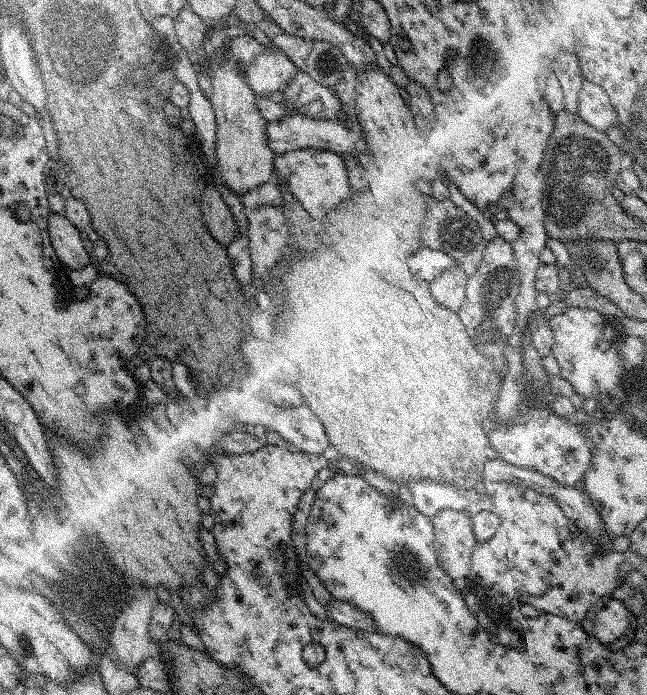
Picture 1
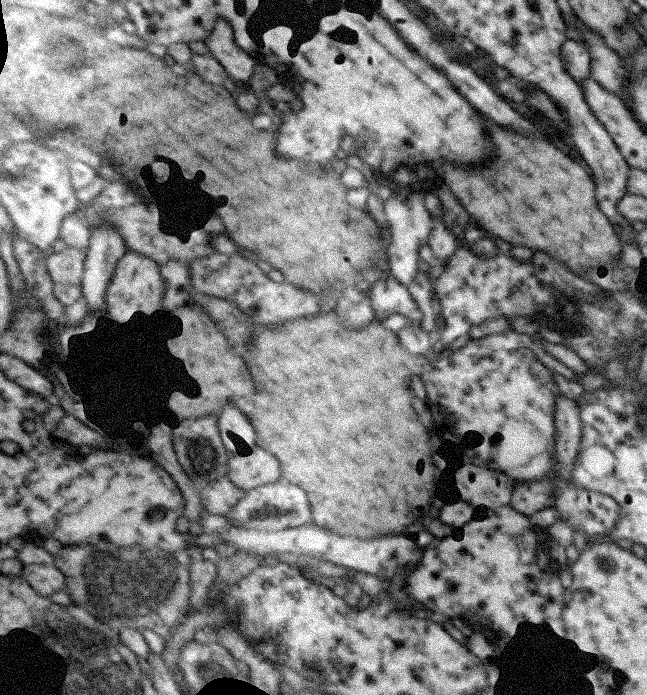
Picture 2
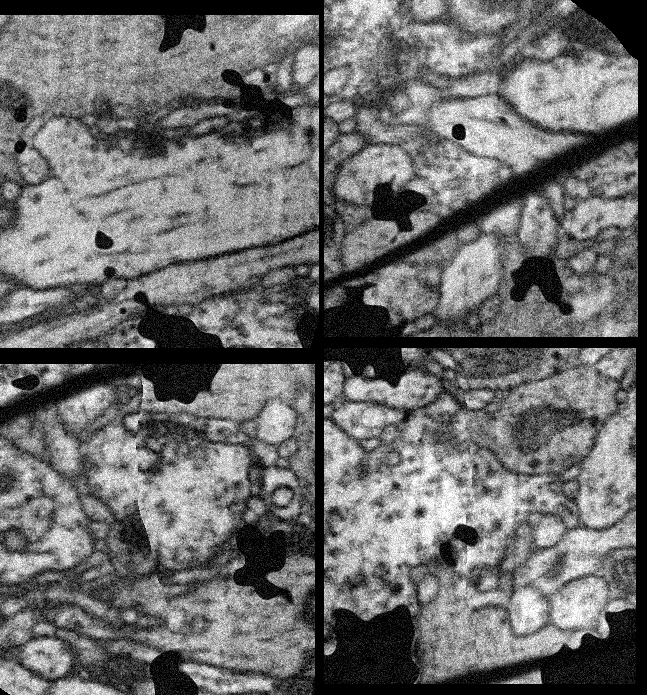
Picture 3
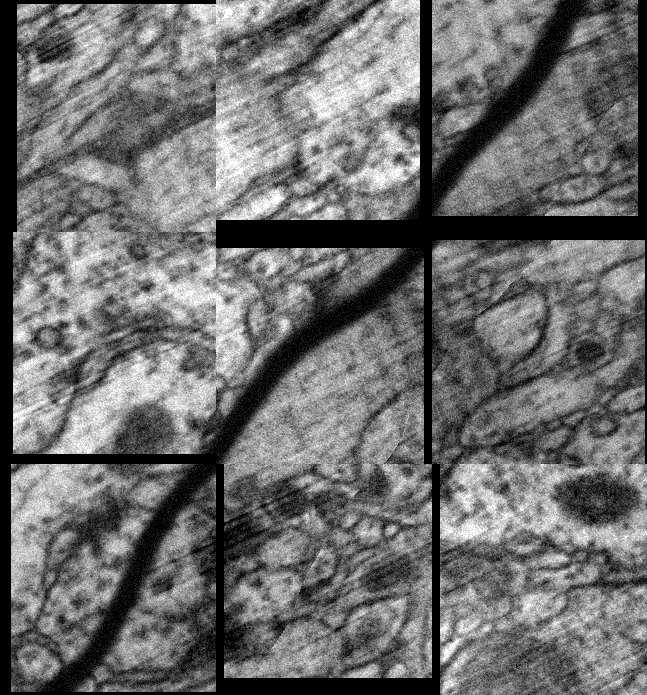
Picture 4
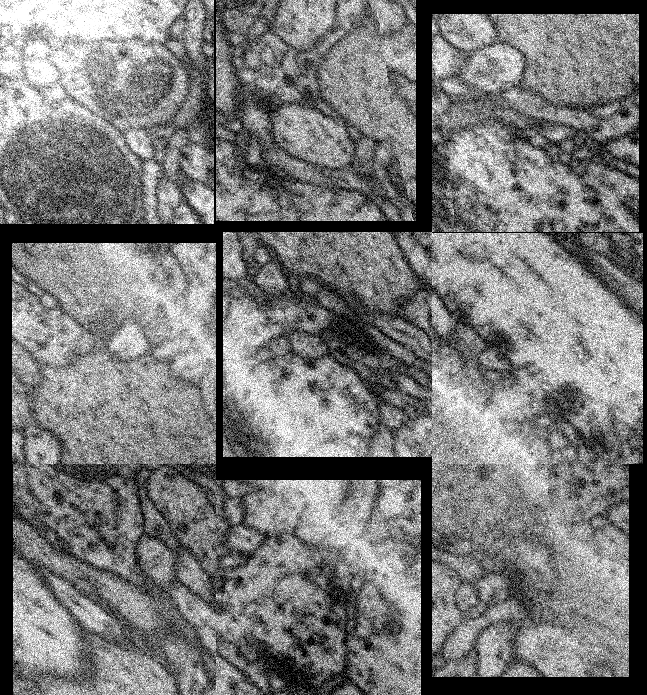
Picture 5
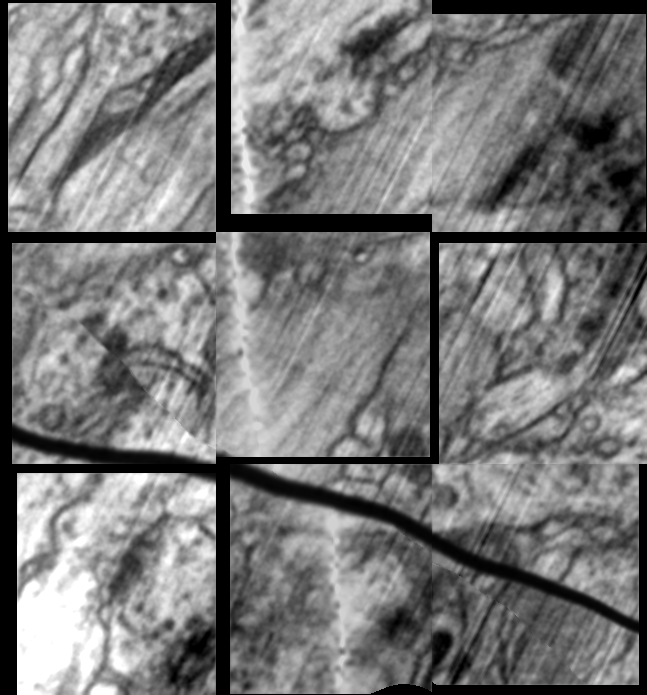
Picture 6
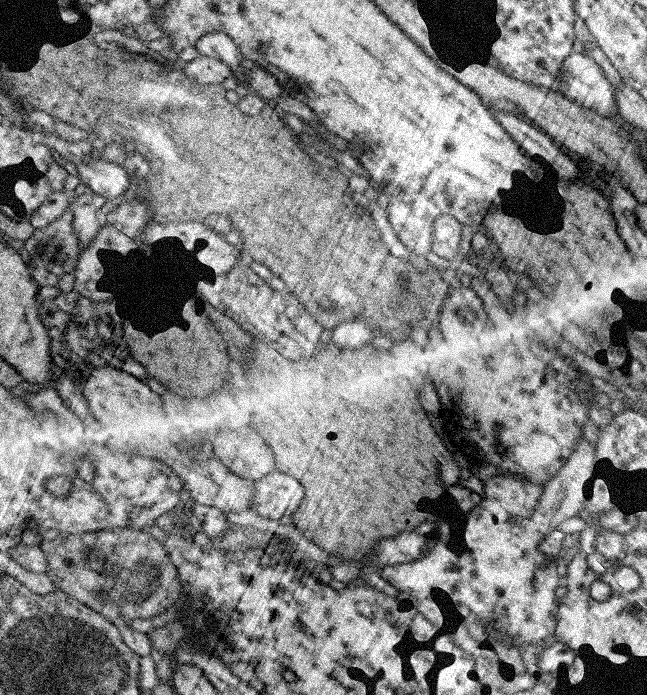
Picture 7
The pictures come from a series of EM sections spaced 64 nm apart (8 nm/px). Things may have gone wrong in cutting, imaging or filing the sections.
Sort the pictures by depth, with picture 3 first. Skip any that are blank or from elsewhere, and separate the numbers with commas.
3, 7, 5, 2, 6, 1, 4

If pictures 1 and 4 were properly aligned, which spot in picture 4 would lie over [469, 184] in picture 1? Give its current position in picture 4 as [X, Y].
[465, 469]

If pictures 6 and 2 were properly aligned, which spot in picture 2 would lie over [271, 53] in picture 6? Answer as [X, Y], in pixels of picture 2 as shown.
[382, 84]

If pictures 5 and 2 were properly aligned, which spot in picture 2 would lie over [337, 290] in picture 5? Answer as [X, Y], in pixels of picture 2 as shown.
[549, 266]

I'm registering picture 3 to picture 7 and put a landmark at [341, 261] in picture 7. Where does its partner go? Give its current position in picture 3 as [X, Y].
[67, 61]

